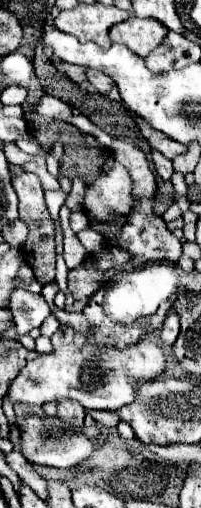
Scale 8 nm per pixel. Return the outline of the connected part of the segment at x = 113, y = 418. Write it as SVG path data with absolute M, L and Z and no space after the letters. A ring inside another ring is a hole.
M86 410L86 413L93 417L99 423L102 423L108 428L116 427L118 424L118 417L115 413L109 411Z

